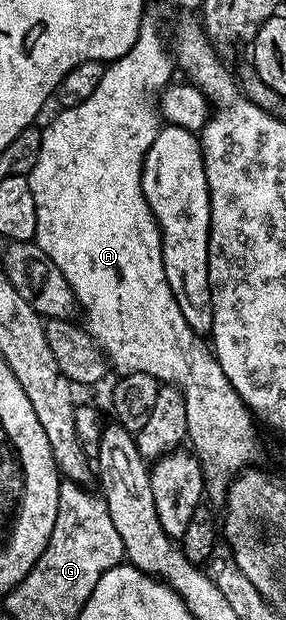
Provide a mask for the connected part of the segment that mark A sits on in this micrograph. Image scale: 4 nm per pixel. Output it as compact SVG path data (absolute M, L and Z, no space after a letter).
M152 17L142 19L141 32L135 41L135 45L131 45L131 49L127 49L127 53L123 53L123 57L112 60L106 66L103 73L103 81L99 81L99 86L95 88L95 93L91 93L91 97L87 97L87 101L83 101L79 105L58 110L58 115L49 124L44 124L41 132L39 161L35 161L35 169L31 169L31 173L27 176L31 185L31 193L35 197L35 221L37 222L35 242L39 245L39 249L43 249L43 253L47 253L47 257L51 257L51 261L55 261L55 265L59 265L63 277L67 277L67 285L71 285L78 304L83 305L83 315L85 311L83 326L88 331L89 336L101 347L101 352L105 354L108 366L112 370L114 367L117 373L121 375L147 373L151 377L160 380L162 384L180 385L186 396L191 397L194 404L197 402L199 406L205 407L205 415L191 413L187 417L187 425L189 426L187 439L188 442L193 442L194 448L192 447L192 450L203 464L204 470L206 472L217 471L214 473L213 479L215 482L221 483L225 479L225 475L221 471L235 470L240 465L241 459L249 459L256 453L257 431L253 428L254 416L227 381L223 369L211 354L210 348L206 344L205 347L201 344L204 342L198 338L193 328L187 325L183 313L179 313L179 305L171 293L171 285L167 285L167 273L163 269L161 230L151 213L151 209L147 205L147 201L143 197L143 189L141 188L143 161L147 157L147 149L151 149L151 143L155 141L155 137L163 126L163 120L159 114L159 92L163 87L161 71L174 70L175 67L174 60L171 58L170 48L167 46L166 36L164 39L160 35L160 31L160 25Z

